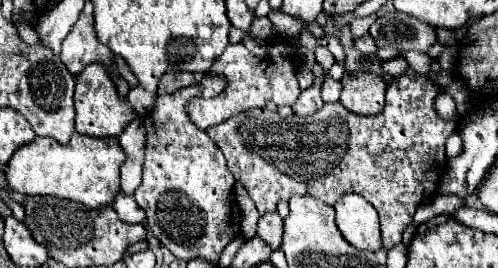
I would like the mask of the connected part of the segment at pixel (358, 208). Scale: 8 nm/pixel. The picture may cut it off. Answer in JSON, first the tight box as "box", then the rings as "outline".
{"box":[336,195,382,251],"outline":[[[344,195],[336,205],[336,225],[344,239],[350,241],[360,251],[382,249],[380,221],[376,209],[360,195]]]}

